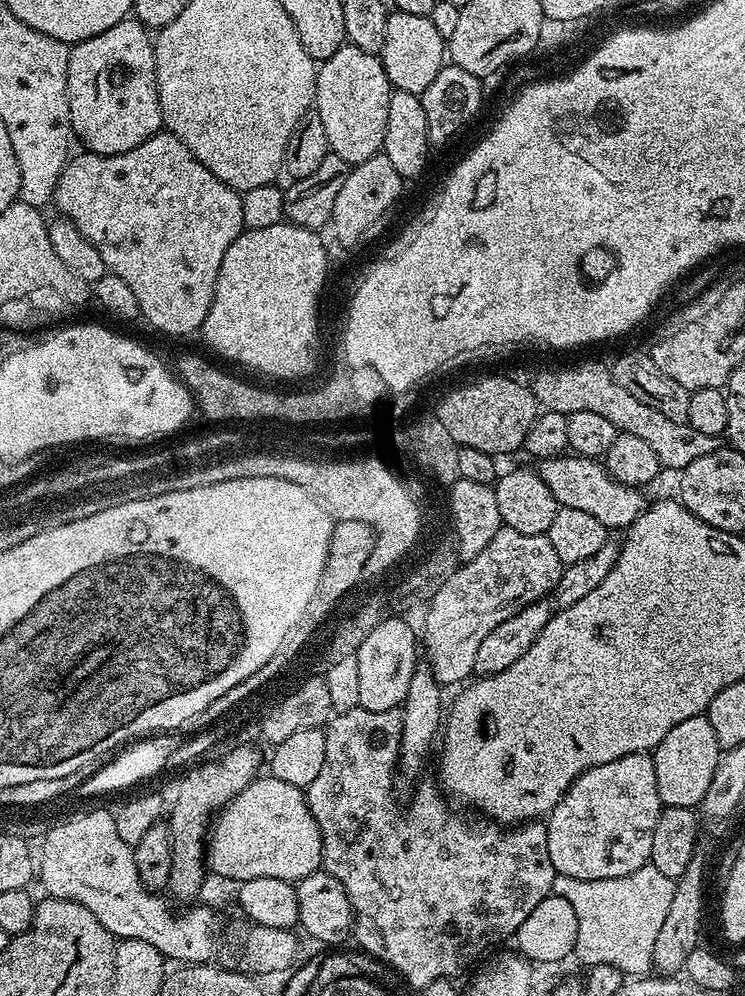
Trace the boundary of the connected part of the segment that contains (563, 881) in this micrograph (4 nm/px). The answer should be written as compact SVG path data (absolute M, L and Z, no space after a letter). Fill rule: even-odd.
M649 862L643 868L634 870L634 874L626 874L622 878L583 880L557 875L552 890L555 895L566 898L566 902L574 906L574 914L578 914L575 959L580 959L584 966L618 966L620 972L630 976L643 976L653 971L654 938L658 938L658 930L662 930L662 921L670 911L670 901L674 899L674 881L666 878L662 870Z

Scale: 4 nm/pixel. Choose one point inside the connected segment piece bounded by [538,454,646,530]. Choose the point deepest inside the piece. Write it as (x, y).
(583, 483)

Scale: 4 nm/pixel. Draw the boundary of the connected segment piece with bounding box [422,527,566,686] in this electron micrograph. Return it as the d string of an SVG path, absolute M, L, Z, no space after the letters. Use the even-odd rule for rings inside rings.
M502 527L494 534L486 548L474 558L463 561L456 573L447 579L446 584L427 601L428 613L424 616L424 632L422 628L422 648L428 651L426 663L432 669L434 678L441 686L456 684L459 680L467 681L473 675L472 667L478 654L478 646L482 646L482 638L506 622L518 610L535 600L545 599L555 589L562 578L565 565L554 554L554 546L550 546L547 535L518 534L518 530Z

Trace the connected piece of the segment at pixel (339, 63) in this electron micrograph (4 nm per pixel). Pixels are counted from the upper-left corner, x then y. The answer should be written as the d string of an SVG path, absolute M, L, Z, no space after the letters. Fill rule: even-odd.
M344 43L338 50L338 54L333 54L331 58L326 58L316 69L316 98L314 101L314 111L322 118L322 126L326 126L326 138L328 139L328 147L331 152L338 154L338 158L345 160L349 166L355 166L366 162L366 158L377 155L383 149L384 135L386 134L386 113L390 111L390 98L394 89L390 78L386 74L386 70L382 66L379 55L375 52L367 52L366 50L358 50L358 46Z

